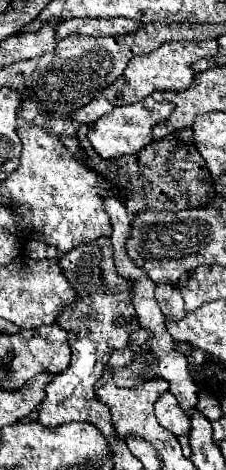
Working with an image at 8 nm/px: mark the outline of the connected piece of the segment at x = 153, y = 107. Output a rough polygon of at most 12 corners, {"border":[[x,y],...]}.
{"border":[[151,96],[93,122],[103,158],[137,154],[153,142],[173,102]]}

